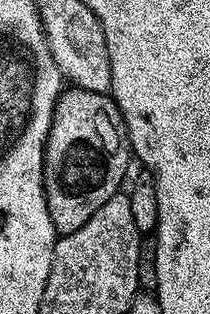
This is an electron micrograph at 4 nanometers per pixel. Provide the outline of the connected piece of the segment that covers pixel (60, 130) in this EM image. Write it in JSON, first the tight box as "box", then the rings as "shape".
{"box":[42,87,132,236],"shape":[[[67,87],[58,97],[58,105],[54,108],[54,121],[46,139],[42,166],[48,214],[58,236],[67,236],[80,230],[80,226],[84,226],[84,222],[88,222],[88,218],[92,218],[92,214],[96,214],[104,202],[108,202],[108,198],[119,195],[121,188],[118,187],[130,168],[130,160],[132,153],[130,139],[126,137],[126,123],[113,98],[104,92]]]}

